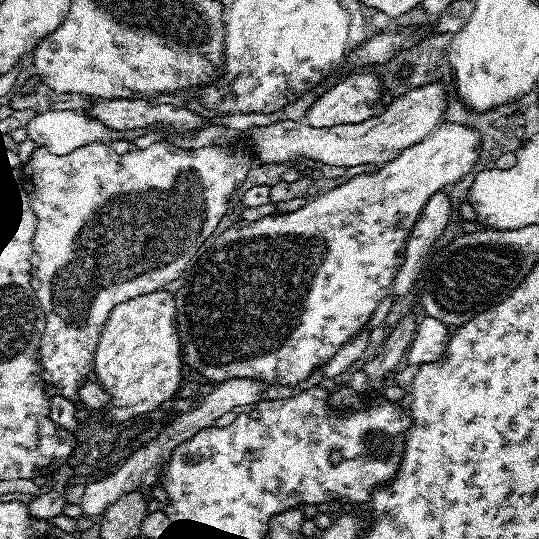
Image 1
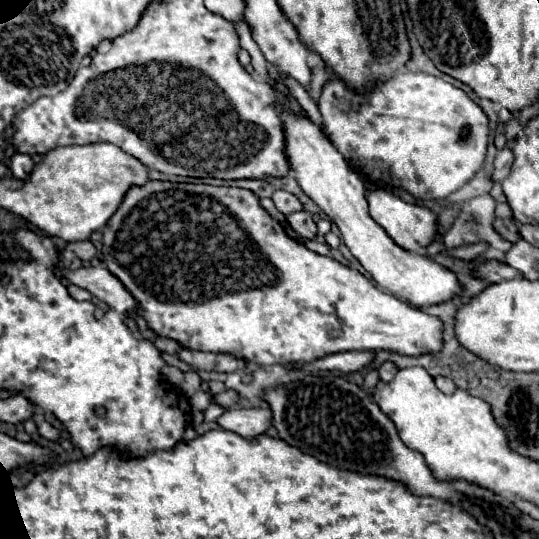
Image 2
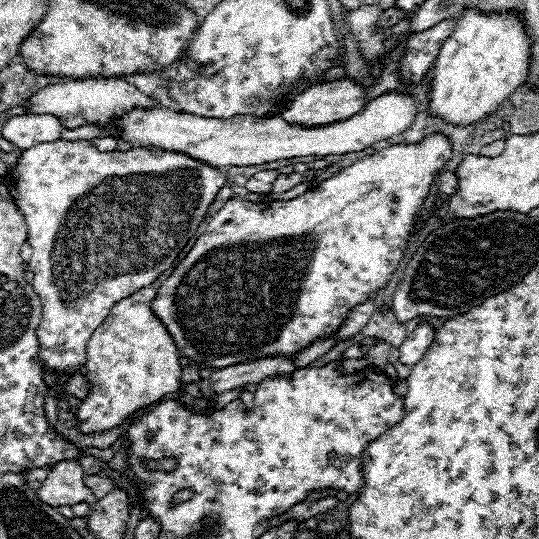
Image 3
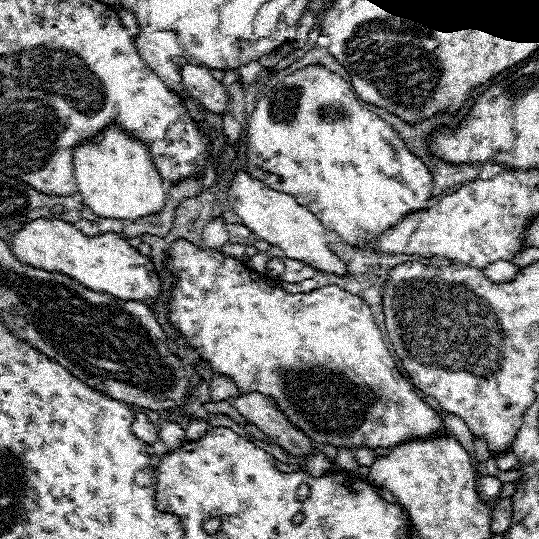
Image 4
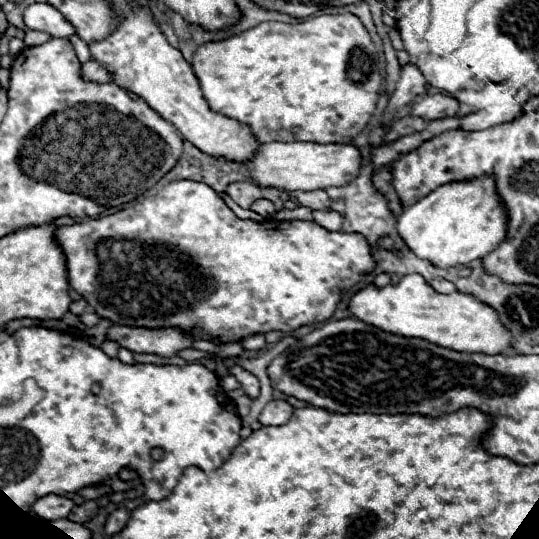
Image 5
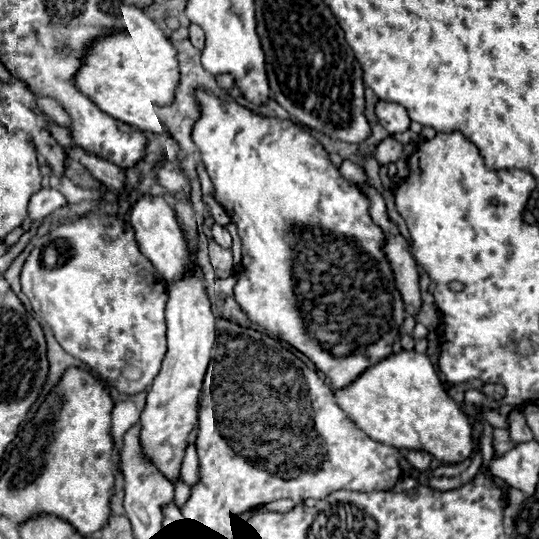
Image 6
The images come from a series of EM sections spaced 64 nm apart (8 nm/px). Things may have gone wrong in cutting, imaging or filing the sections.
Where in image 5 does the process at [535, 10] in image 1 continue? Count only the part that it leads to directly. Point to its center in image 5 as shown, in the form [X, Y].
[460, 222]

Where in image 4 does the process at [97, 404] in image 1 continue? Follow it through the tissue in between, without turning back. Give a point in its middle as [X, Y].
[488, 488]

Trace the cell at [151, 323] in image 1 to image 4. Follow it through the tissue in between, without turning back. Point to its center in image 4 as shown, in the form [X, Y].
[434, 481]

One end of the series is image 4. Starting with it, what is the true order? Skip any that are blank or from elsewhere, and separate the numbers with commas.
4, 5, 6, 3, 2, 1

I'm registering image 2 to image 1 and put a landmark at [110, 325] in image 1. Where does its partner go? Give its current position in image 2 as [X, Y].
[92, 147]

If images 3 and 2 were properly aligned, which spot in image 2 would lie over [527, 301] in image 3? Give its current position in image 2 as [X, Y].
[332, 492]

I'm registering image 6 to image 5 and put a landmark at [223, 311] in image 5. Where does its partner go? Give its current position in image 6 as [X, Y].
[333, 215]

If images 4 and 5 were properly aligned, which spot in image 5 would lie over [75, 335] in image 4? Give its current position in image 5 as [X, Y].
[383, 382]

